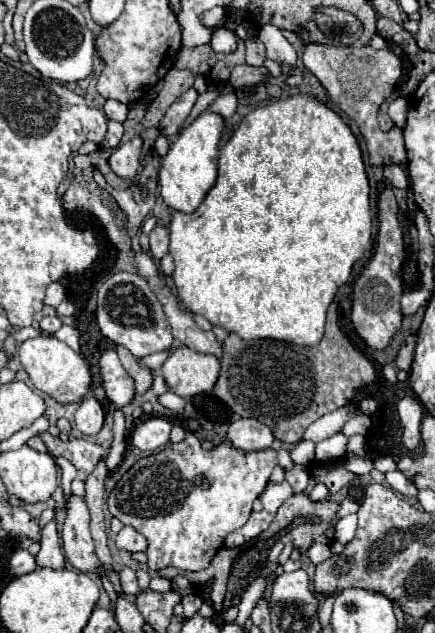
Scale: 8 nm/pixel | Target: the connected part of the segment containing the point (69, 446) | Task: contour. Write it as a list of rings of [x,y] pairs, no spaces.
[[[44,431],[40,437],[54,457],[64,455],[66,459],[70,459],[76,465],[78,471],[82,471],[86,475],[92,473],[92,469],[98,465],[98,461],[106,457],[106,449],[102,445],[90,443],[86,439],[62,441],[60,437],[52,437],[48,431]]]

